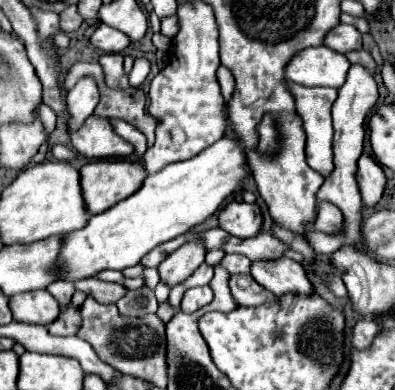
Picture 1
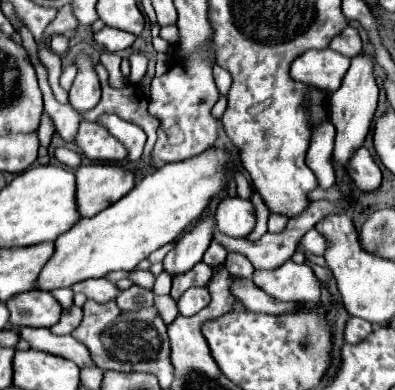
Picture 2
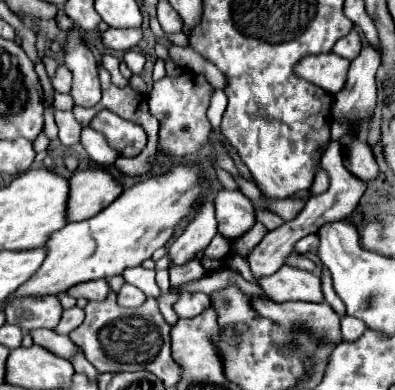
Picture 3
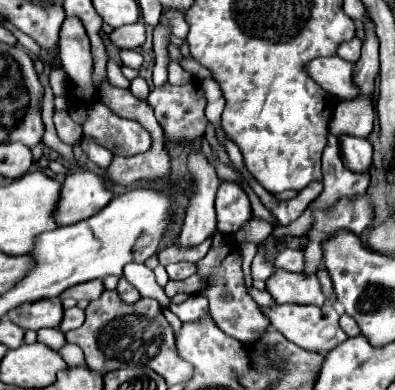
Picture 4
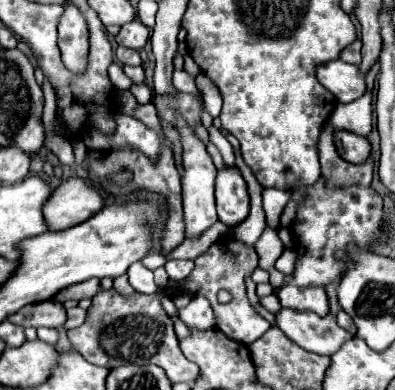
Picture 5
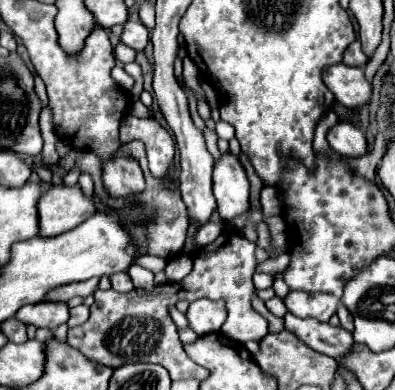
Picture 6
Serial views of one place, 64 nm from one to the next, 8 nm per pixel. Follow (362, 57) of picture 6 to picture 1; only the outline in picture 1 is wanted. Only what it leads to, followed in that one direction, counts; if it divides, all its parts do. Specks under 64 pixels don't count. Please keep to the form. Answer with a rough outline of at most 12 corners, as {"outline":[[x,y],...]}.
{"outline":[[340,24],[324,40],[336,52],[362,48],[354,26]]}

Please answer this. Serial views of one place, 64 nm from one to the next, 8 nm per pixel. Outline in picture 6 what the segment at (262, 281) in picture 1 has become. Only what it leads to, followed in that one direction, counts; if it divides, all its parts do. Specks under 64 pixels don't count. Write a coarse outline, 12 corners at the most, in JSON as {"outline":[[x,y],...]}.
{"outline":[[290,290],[284,302],[300,318],[328,322],[340,298]]}

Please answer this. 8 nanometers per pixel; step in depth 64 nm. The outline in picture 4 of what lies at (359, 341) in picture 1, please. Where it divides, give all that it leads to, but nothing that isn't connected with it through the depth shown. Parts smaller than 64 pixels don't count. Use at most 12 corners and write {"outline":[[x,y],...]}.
{"outline":[[348,314],[340,316],[340,328],[348,336],[360,334],[356,324]]}

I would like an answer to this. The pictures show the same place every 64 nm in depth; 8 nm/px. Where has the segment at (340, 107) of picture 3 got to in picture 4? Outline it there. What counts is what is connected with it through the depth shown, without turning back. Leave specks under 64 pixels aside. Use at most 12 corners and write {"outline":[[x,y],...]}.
{"outline":[[366,14],[362,56],[354,82],[372,96],[378,72],[378,36]]}

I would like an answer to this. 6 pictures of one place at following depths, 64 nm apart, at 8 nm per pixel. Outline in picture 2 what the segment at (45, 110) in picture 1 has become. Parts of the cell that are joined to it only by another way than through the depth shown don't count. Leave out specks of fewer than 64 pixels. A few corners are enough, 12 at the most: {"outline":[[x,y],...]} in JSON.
{"outline":[[43,112],[38,138],[40,147],[49,147],[55,126]]}

